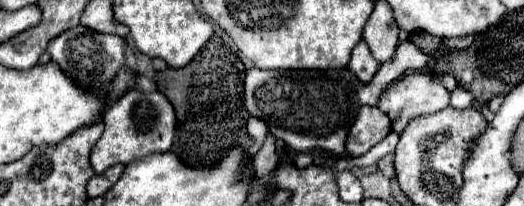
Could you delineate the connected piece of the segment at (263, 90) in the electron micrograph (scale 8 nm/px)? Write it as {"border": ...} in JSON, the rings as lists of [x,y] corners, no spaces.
{"border":[[[402,41],[394,59],[382,63],[370,83],[360,83],[360,79],[348,67],[326,71],[250,69],[244,79],[244,105],[250,115],[262,119],[268,125],[276,139],[282,139],[296,151],[320,147],[336,155],[346,155],[346,137],[358,117],[360,107],[376,105],[386,83],[402,77],[404,71],[426,67],[428,61],[430,57],[418,51],[410,41]]]}

